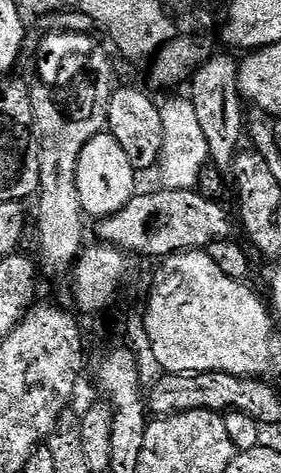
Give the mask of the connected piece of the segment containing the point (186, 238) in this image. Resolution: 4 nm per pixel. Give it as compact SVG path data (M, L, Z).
M164 187L157 188L156 193L136 192L134 197L121 207L121 211L114 213L112 217L104 217L98 222L95 233L100 242L105 245L113 245L116 249L122 249L128 255L136 253L139 257L156 257L162 259L172 257L174 253L187 253L191 249L206 250L214 241L225 241L232 236L231 217L222 209L223 205L218 201L203 198L195 189L171 190Z

